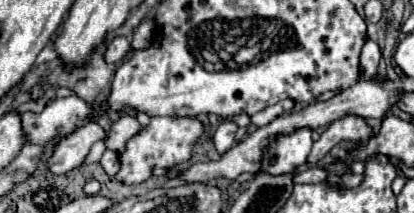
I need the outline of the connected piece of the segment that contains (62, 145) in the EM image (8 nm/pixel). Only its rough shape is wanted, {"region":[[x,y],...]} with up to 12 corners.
{"region":[[98,123],[60,139],[48,161],[62,175],[86,161],[92,145],[106,139]]}

